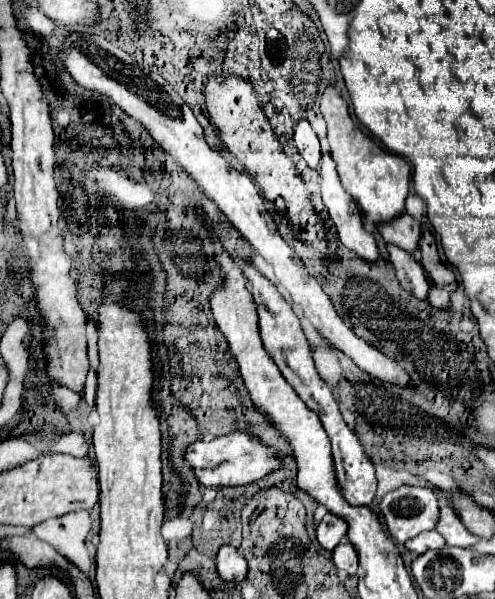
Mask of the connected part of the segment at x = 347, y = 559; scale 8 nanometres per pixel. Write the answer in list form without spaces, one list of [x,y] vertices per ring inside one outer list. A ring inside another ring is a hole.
[[[341,542],[335,550],[333,550],[333,562],[339,570],[345,570],[347,574],[355,574],[357,566],[359,566],[359,558],[357,558],[357,550],[351,542]]]

